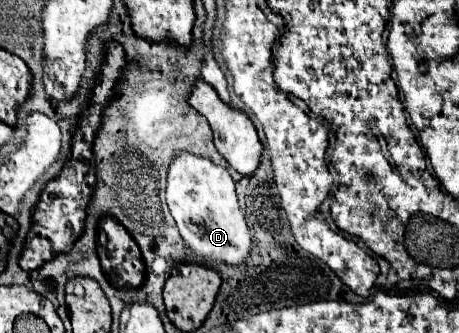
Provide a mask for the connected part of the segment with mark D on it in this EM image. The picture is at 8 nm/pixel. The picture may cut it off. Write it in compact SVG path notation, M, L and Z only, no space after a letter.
M191 152L175 154L167 174L167 206L189 252L227 264L239 264L247 258L251 250L251 236L237 204L235 182L227 168Z

